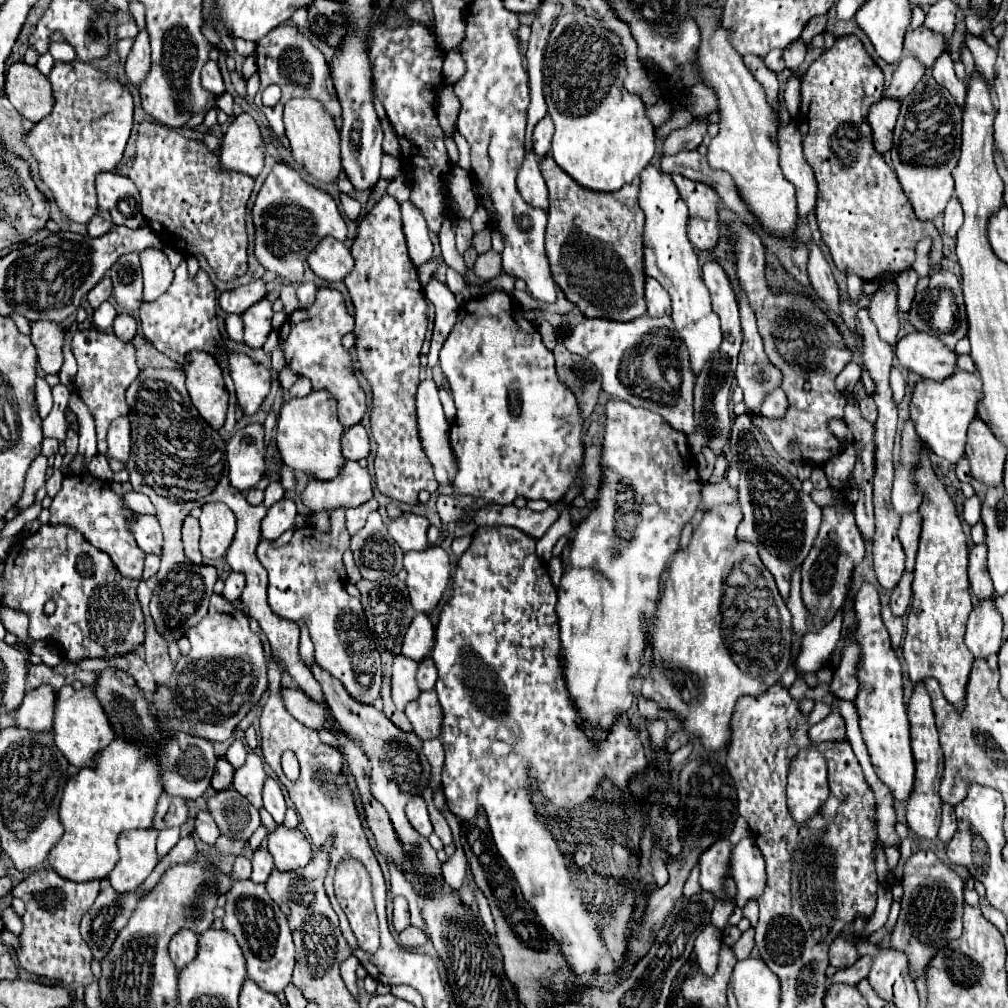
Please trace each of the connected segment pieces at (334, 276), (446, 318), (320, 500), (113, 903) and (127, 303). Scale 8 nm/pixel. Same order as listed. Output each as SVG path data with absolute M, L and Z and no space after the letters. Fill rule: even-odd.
M324 237L320 245L316 245L316 249L308 255L308 265L320 279L336 283L344 281L344 277L354 269L354 259L344 243Z
M438 281L428 283L426 295L432 301L435 309L432 343L430 343L430 353L428 353L428 365L432 367L438 363L438 353L440 353L448 333L452 331L452 325L456 323L460 306L449 288Z
M348 461L340 475L332 481L310 479L302 493L302 503L312 511L334 511L360 507L374 497L372 479L356 461Z
M112 887L100 891L94 905L80 921L80 935L92 949L96 961L102 961L108 955L108 949L112 949L112 941L126 927L142 897L144 895L138 895L136 891L128 895L114 893Z
M126 253L124 257L120 257L112 265L108 275L114 285L116 303L124 311L136 313L144 301L142 299L142 273L140 273L138 253Z

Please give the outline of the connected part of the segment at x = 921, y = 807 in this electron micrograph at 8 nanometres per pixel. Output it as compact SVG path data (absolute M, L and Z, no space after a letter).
M922 685L914 687L914 693L908 703L908 723L910 723L910 745L914 753L914 765L916 765L916 781L912 787L912 797L906 801L906 819L908 827L924 839L936 839L938 837L938 827L940 827L940 807L942 799L938 795L938 785L944 769L944 757L940 753L938 745L938 729L934 725L934 713L930 705L930 695Z

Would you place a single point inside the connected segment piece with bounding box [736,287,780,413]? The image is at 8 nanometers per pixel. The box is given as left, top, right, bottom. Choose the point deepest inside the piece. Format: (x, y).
(756, 375)

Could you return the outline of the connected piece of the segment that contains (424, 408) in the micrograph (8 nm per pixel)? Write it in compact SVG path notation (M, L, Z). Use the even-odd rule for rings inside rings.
M432 379L420 383L416 393L416 407L418 407L418 431L424 445L426 455L434 465L434 473L440 485L452 485L456 475L456 461L450 449L448 431L450 425L444 417L438 387Z

